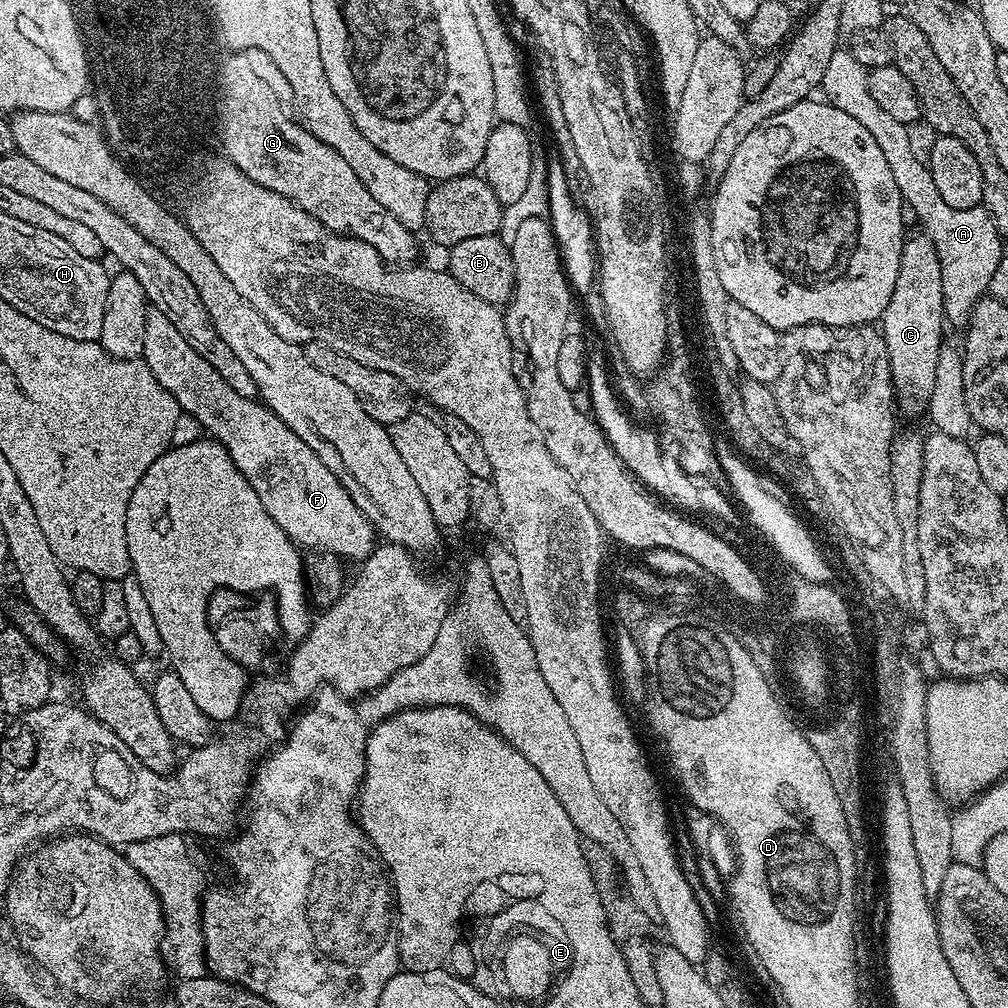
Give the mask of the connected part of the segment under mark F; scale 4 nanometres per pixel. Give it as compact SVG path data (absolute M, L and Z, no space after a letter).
M155 308L149 309L147 314L142 359L150 366L154 378L158 378L160 385L178 402L181 413L188 415L189 412L208 431L205 433L228 451L234 466L238 466L246 482L250 482L250 486L254 488L254 494L258 494L266 514L276 517L292 536L304 541L306 546L316 544L341 552L345 562L363 562L370 555L378 543L376 529L363 516L362 511L358 510L354 499L340 485L338 478L322 464L314 450L310 450L290 426L259 399L238 394L217 370L178 334L177 327L167 316Z

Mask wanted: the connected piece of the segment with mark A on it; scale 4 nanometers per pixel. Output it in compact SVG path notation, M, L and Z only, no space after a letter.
M839 48L834 56L830 58L826 74L823 75L821 87L822 92L827 95L825 96L827 101L844 113L850 114L852 118L857 119L862 126L870 131L870 134L873 134L874 140L881 147L882 154L886 157L886 162L890 163L891 174L894 176L894 182L898 185L901 199L904 200L907 207L914 210L917 223L922 224L923 233L932 240L937 250L942 276L945 321L950 328L953 327L958 332L965 331L972 315L972 308L989 291L994 273L998 270L998 263L1001 262L1001 258L1004 255L1004 249L1002 249L1003 237L997 227L994 226L989 212L982 206L968 210L957 210L945 203L936 187L929 165L923 159L921 161L916 154L910 136L911 129L909 125L899 122L898 118L891 117L886 110L882 110L878 106L877 99L870 94L868 70L854 58L849 49Z

